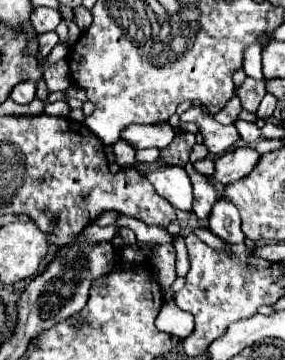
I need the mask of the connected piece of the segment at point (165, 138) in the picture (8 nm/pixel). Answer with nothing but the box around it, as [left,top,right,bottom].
[121,123,173,149]

